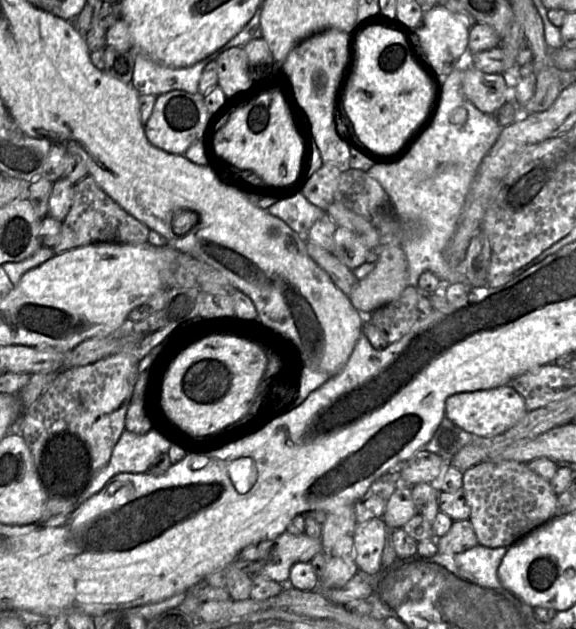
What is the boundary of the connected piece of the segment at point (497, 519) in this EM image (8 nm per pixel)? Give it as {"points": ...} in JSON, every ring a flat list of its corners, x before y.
{"points":[[483,461,463,472,462,488,471,510,469,521,479,544,485,547,510,547,555,517,558,495,553,491,550,481,533,472,528,463]]}

